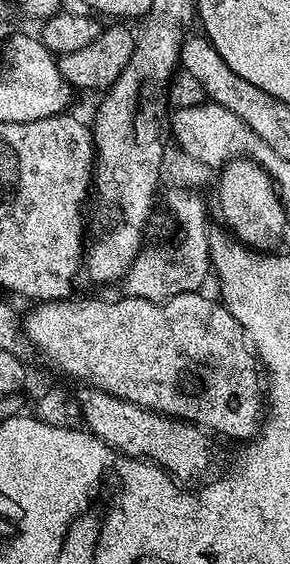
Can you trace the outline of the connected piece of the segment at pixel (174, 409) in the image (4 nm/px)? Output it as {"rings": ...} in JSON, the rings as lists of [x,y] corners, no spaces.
{"rings":[[[195,291],[179,293],[162,303],[128,297],[120,298],[76,299],[76,297],[70,297],[68,299],[50,299],[38,302],[34,306],[37,308],[29,316],[24,316],[24,335],[31,344],[32,350],[34,352],[38,351],[50,363],[50,365],[48,364],[50,368],[58,367],[63,374],[78,379],[78,384],[103,389],[123,401],[131,401],[135,405],[145,407],[148,411],[158,411],[160,415],[170,415],[172,419],[183,419],[186,423],[194,424],[214,436],[226,435],[229,439],[248,441],[260,432],[263,422],[263,375],[259,370],[256,354],[249,340],[245,338],[245,330],[241,328],[239,321],[235,321],[235,317],[231,317],[231,313],[225,308],[224,303],[216,298],[213,298],[214,300],[208,299],[205,293]]]}

